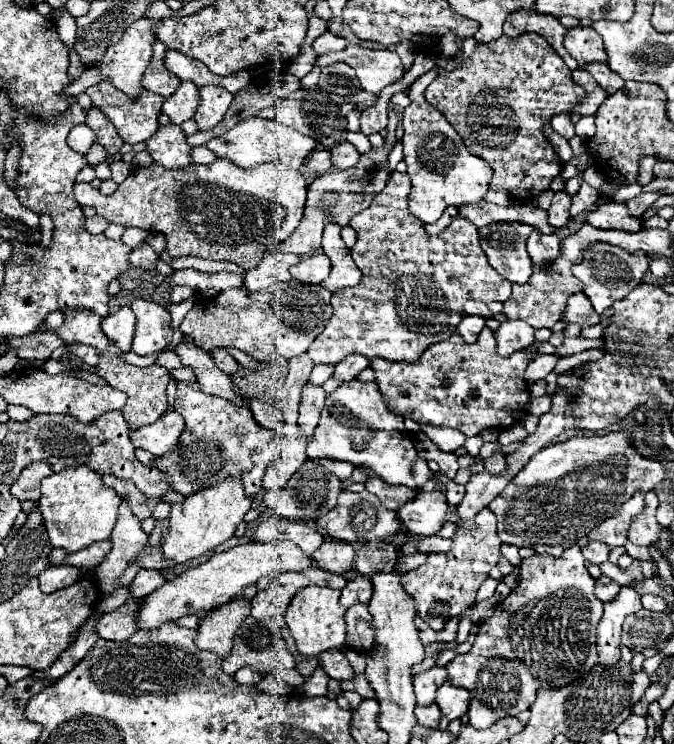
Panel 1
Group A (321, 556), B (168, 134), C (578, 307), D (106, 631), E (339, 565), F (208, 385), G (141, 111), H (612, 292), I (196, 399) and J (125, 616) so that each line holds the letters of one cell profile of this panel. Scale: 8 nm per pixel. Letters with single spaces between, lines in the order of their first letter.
A E
B
C
D J
F
G
H
I

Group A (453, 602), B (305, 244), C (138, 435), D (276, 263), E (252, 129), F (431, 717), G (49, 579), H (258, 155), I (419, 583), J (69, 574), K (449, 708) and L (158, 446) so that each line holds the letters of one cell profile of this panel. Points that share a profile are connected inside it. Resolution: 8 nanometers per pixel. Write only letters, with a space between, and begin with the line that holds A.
A I
B
C L
D
E H
F
G J
K

